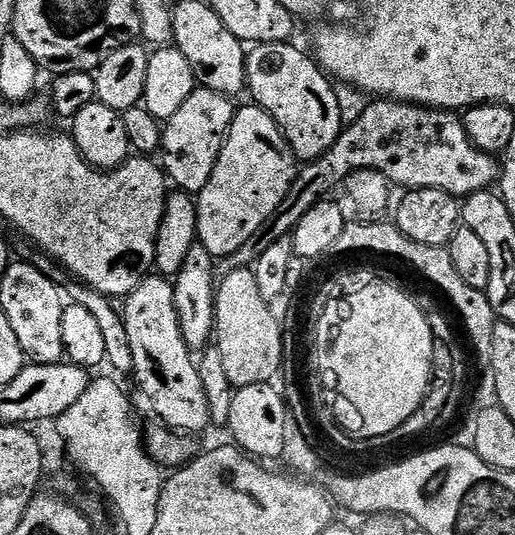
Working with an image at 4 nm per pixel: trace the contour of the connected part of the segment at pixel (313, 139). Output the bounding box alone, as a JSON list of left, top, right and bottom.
[245,42,343,162]

